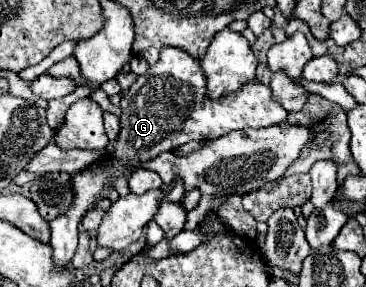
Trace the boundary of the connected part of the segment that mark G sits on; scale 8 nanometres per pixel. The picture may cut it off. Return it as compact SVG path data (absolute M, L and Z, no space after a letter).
M166 46L160 50L160 60L146 70L146 74L138 76L130 86L126 98L122 98L122 116L120 116L120 134L112 144L112 156L108 162L96 164L76 176L72 176L72 186L76 190L76 198L72 210L68 214L50 222L50 246L54 270L66 268L72 262L78 244L78 224L82 216L96 206L102 198L102 190L108 182L116 182L118 176L130 176L134 166L146 162L148 158L156 158L160 152L172 152L178 146L184 146L190 140L204 142L216 140L232 130L242 128L266 128L272 124L284 122L288 116L286 110L280 110L276 102L272 102L272 92L268 86L258 80L246 82L236 94L224 94L218 100L210 100L206 96L206 76L200 68L200 60L192 58L188 52Z

